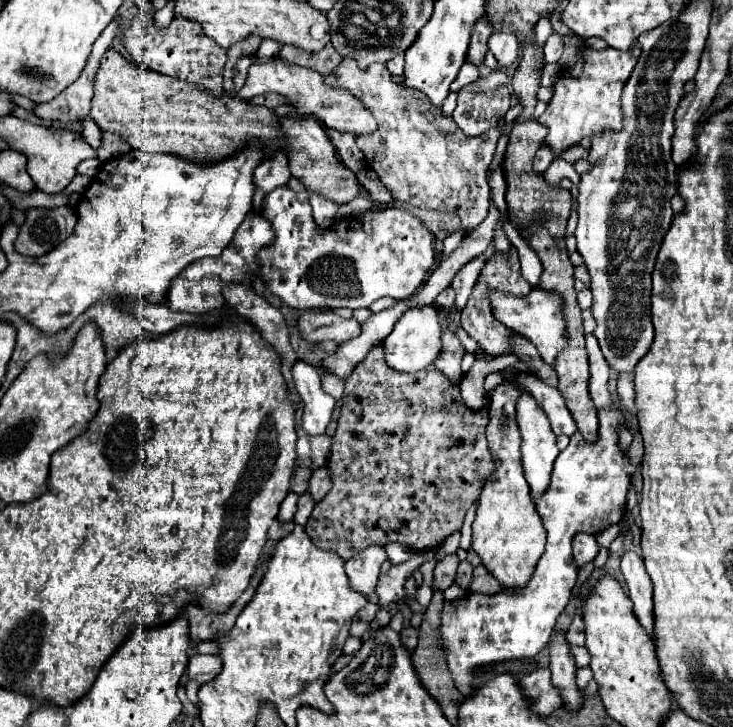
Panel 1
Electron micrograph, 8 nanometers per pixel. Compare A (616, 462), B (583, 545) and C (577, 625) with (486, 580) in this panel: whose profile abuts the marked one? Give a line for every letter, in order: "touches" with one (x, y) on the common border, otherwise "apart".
A: touches (483, 593)
B: apart
C: apart

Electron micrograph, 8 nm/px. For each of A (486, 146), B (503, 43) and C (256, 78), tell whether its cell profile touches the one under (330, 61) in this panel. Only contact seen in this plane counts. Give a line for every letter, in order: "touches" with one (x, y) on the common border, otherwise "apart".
A: touches (335, 67)
B: apart
C: touches (311, 68)

